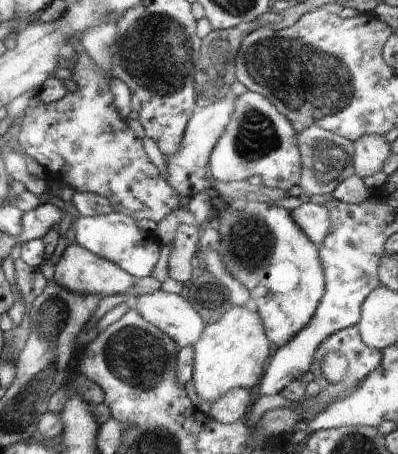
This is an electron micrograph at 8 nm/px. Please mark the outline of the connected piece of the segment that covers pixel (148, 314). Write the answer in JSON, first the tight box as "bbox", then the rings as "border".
{"bbox":[127,290,207,348],"border":[[[158,290],[127,302],[145,321],[168,335],[179,348],[194,347],[207,327],[192,305],[179,294]]]}

